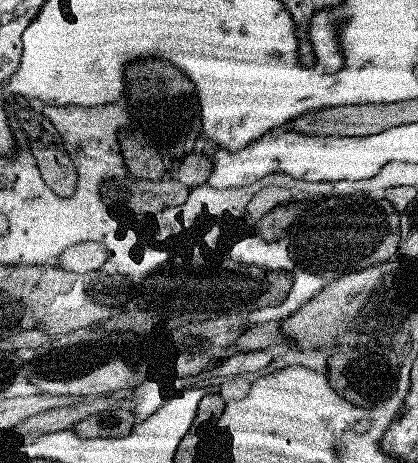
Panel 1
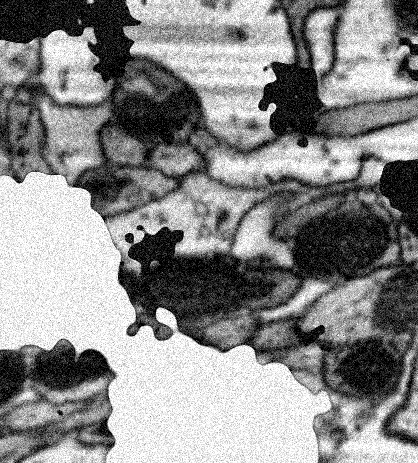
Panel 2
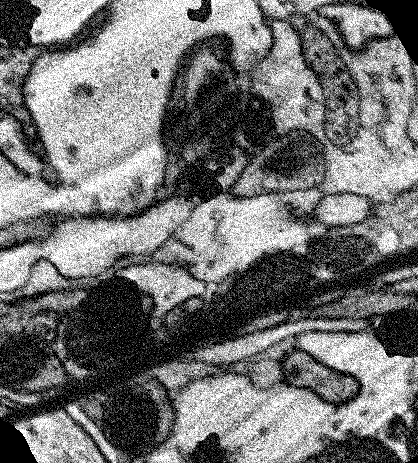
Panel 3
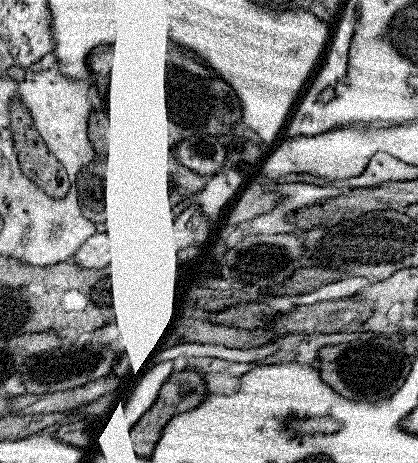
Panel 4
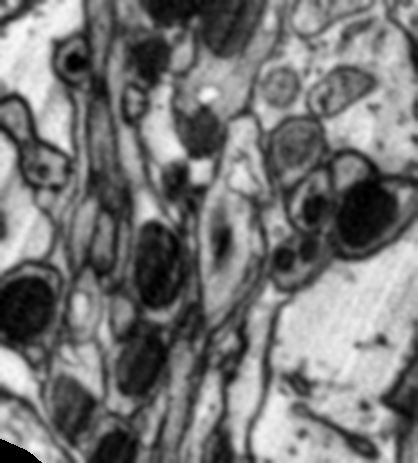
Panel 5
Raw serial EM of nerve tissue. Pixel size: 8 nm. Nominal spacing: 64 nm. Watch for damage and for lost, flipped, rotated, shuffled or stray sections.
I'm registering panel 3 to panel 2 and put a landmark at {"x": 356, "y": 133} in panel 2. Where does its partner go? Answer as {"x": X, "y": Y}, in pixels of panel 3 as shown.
{"x": 39, "y": 243}

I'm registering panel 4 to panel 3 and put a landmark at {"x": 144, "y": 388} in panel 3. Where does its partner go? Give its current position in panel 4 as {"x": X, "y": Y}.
{"x": 345, "y": 349}

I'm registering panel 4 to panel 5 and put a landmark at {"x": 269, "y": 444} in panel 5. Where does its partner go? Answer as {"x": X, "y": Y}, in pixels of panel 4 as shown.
{"x": 394, "y": 99}

